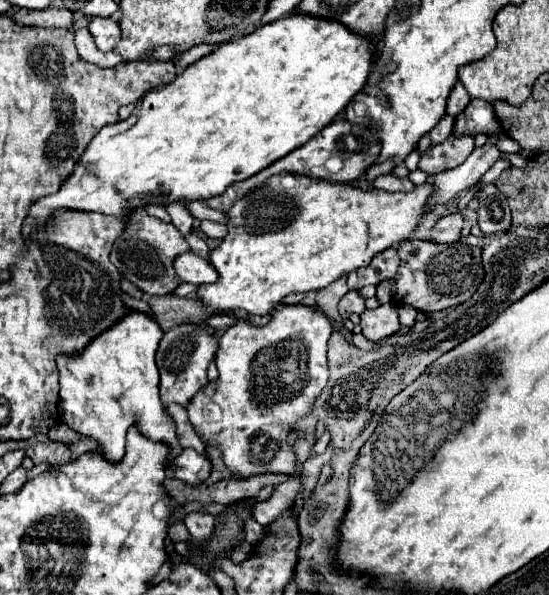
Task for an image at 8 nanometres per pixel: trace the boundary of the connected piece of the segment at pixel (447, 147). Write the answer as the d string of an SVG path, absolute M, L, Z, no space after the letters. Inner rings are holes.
M452 134L448 140L444 140L442 144L436 144L432 148L428 148L418 162L418 168L424 170L426 174L438 174L442 170L460 166L470 152L474 150L474 136L456 136Z

